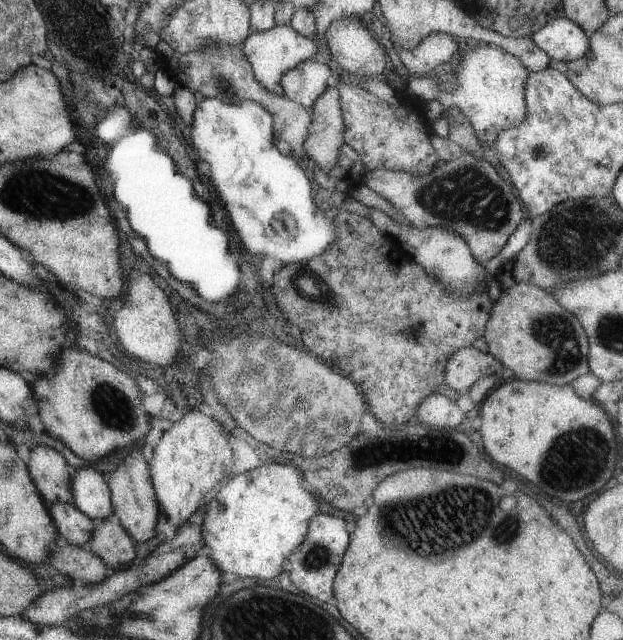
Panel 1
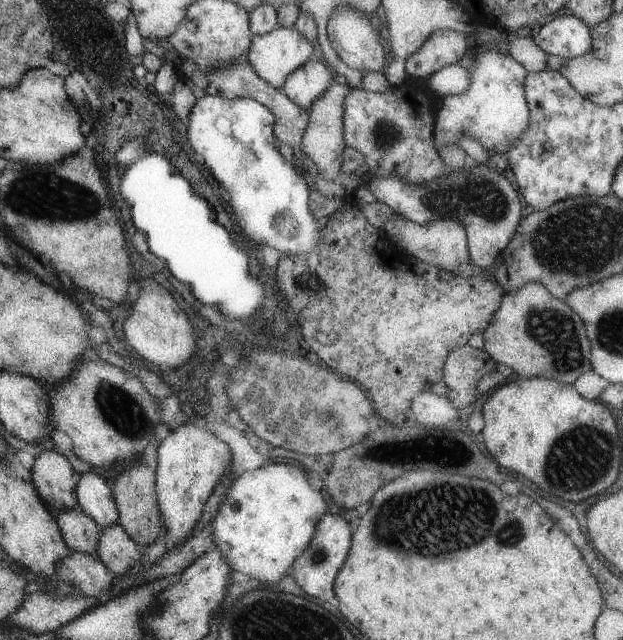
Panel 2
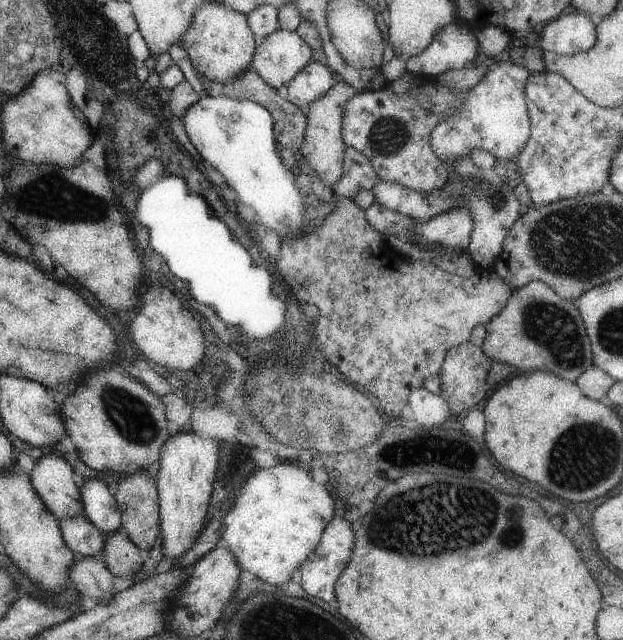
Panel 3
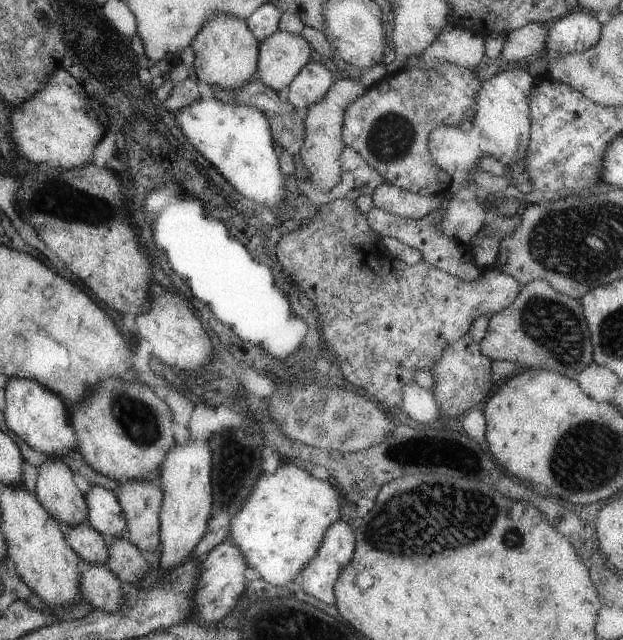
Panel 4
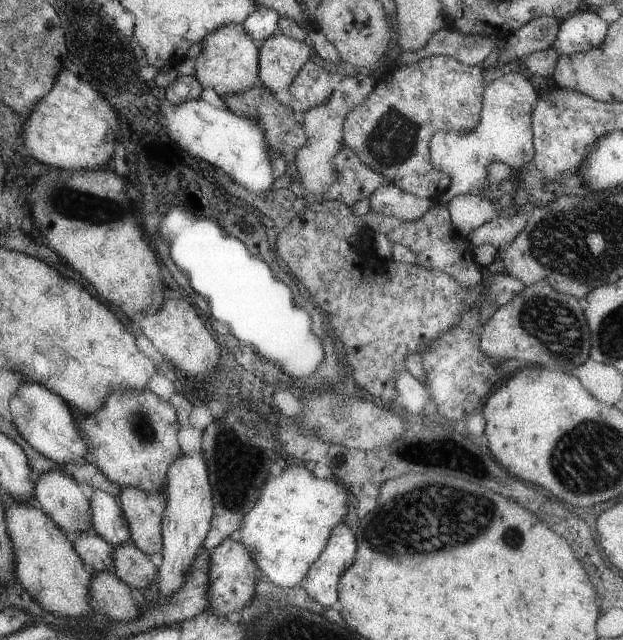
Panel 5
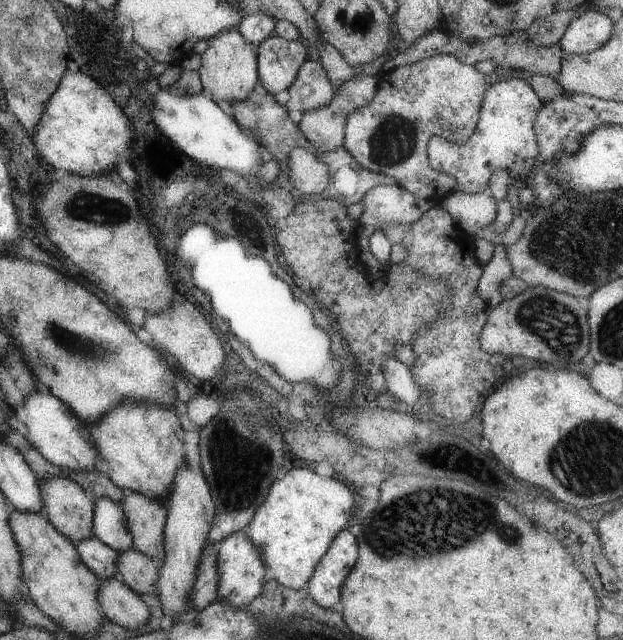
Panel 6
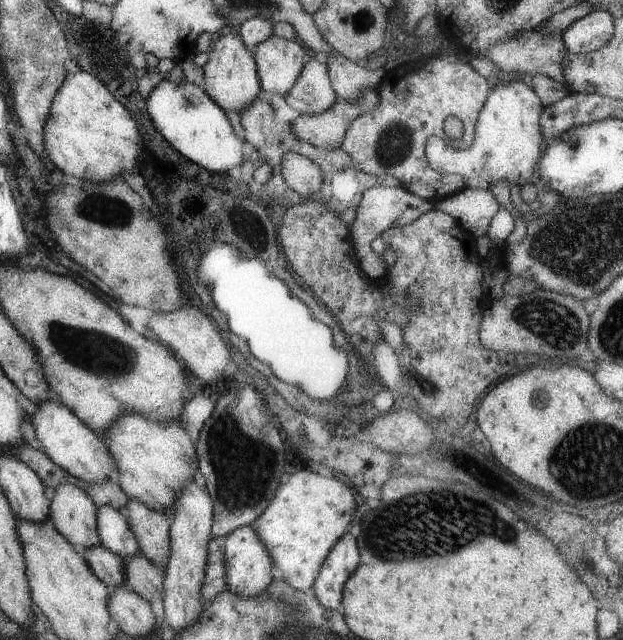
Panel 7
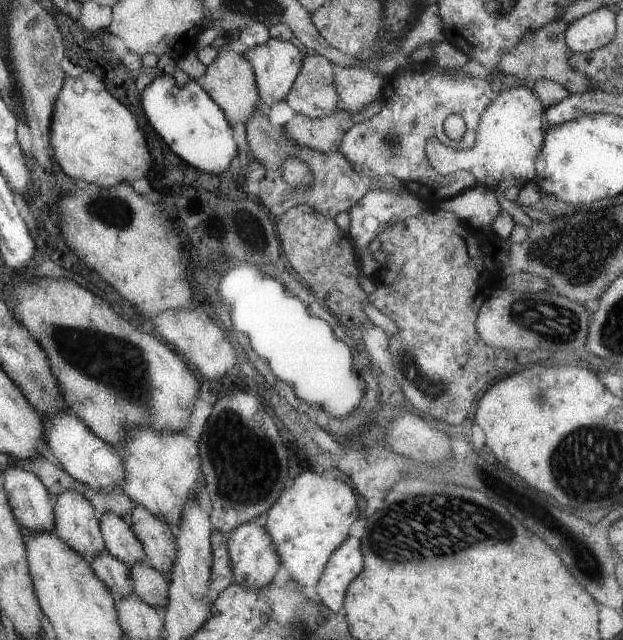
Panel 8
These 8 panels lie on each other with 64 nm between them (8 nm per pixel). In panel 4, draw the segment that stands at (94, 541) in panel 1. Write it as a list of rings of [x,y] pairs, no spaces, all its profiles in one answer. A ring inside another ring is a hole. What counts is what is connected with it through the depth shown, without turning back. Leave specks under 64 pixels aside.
[[[125,536],[111,537],[107,552],[105,566],[119,582],[135,586],[141,576],[149,570],[148,556],[128,542]]]

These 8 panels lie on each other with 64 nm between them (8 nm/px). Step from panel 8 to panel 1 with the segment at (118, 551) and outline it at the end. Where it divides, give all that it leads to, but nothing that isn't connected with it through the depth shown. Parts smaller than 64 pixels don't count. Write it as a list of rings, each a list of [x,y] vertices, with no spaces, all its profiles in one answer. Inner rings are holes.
[[[93,466],[75,468],[70,476],[72,505],[86,518],[99,522],[112,519],[107,483]]]

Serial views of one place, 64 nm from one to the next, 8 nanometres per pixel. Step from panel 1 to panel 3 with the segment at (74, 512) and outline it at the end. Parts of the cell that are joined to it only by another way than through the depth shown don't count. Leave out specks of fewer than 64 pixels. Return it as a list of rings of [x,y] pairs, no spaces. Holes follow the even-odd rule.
[[[83,513],[73,518],[63,518],[58,522],[63,543],[73,554],[83,557],[100,557],[103,538],[106,534],[101,533],[91,524]]]

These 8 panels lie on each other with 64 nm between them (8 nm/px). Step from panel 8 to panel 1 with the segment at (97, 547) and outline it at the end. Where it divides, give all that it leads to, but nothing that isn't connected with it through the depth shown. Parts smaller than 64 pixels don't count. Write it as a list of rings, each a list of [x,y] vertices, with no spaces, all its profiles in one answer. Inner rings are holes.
[[[43,443],[33,445],[25,464],[31,482],[46,505],[72,503],[69,472],[59,452]]]

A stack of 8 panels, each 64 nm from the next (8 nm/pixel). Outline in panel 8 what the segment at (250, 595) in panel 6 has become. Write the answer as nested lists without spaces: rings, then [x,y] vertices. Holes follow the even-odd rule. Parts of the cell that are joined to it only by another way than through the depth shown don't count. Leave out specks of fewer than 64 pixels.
[[[249,519],[234,528],[228,535],[227,550],[232,566],[232,582],[260,592],[267,583],[271,583],[280,562],[269,535],[264,526],[258,523],[258,519]]]

